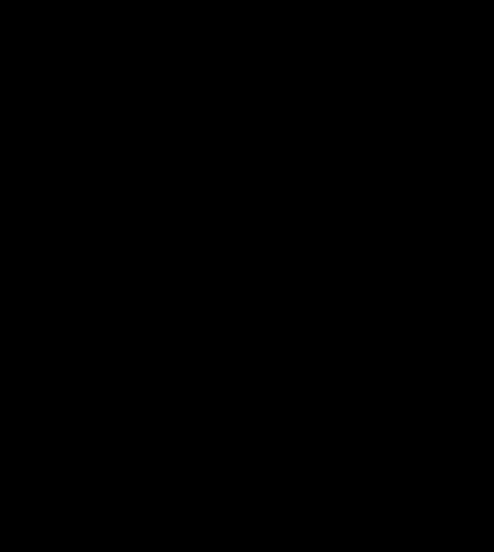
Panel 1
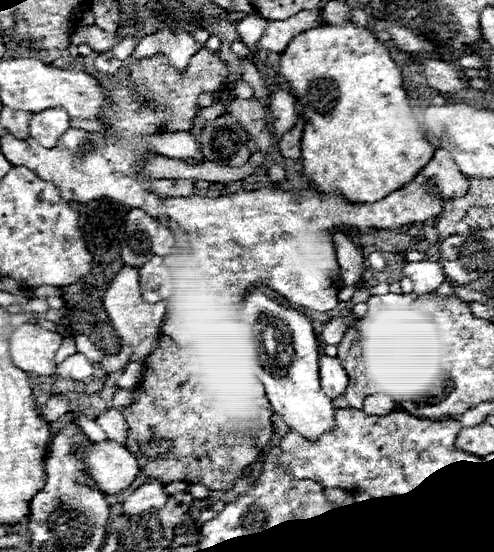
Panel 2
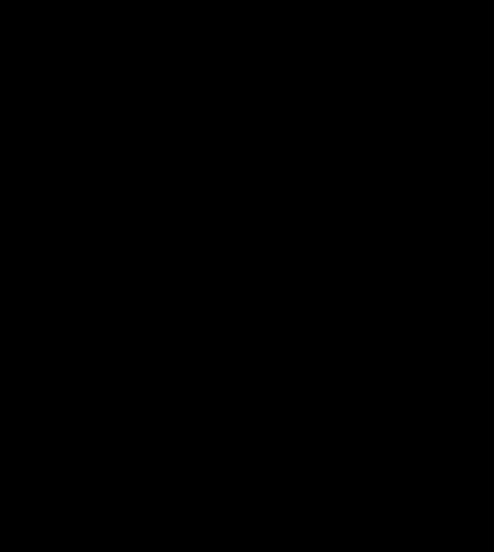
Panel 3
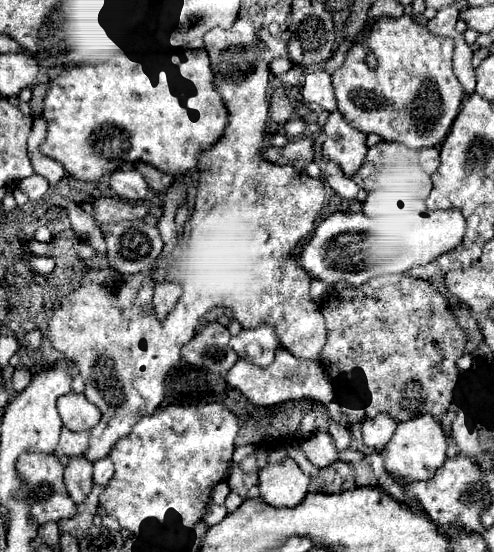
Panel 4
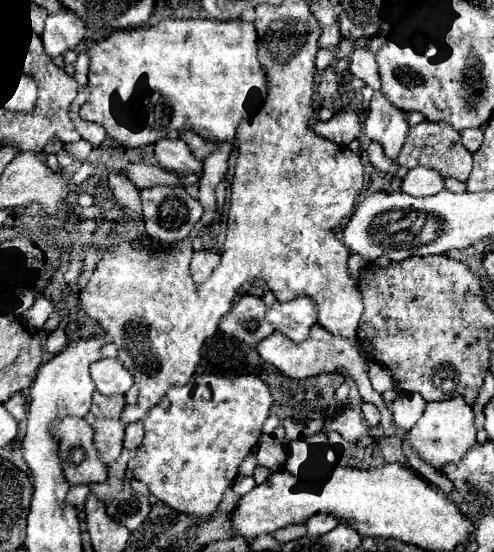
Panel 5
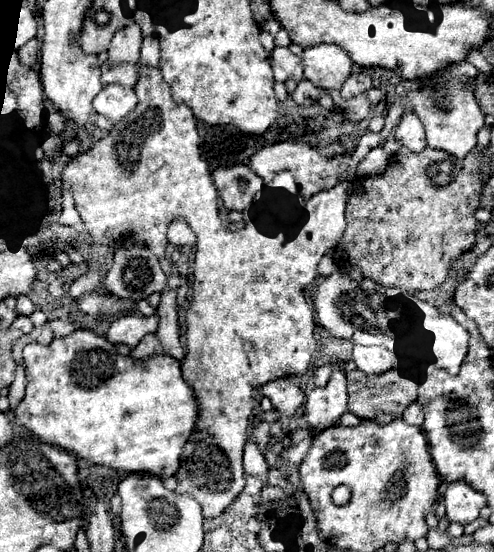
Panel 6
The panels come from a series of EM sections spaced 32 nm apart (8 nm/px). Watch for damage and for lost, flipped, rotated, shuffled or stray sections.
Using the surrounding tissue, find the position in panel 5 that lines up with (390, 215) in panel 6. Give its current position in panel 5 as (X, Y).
(405, 327)

